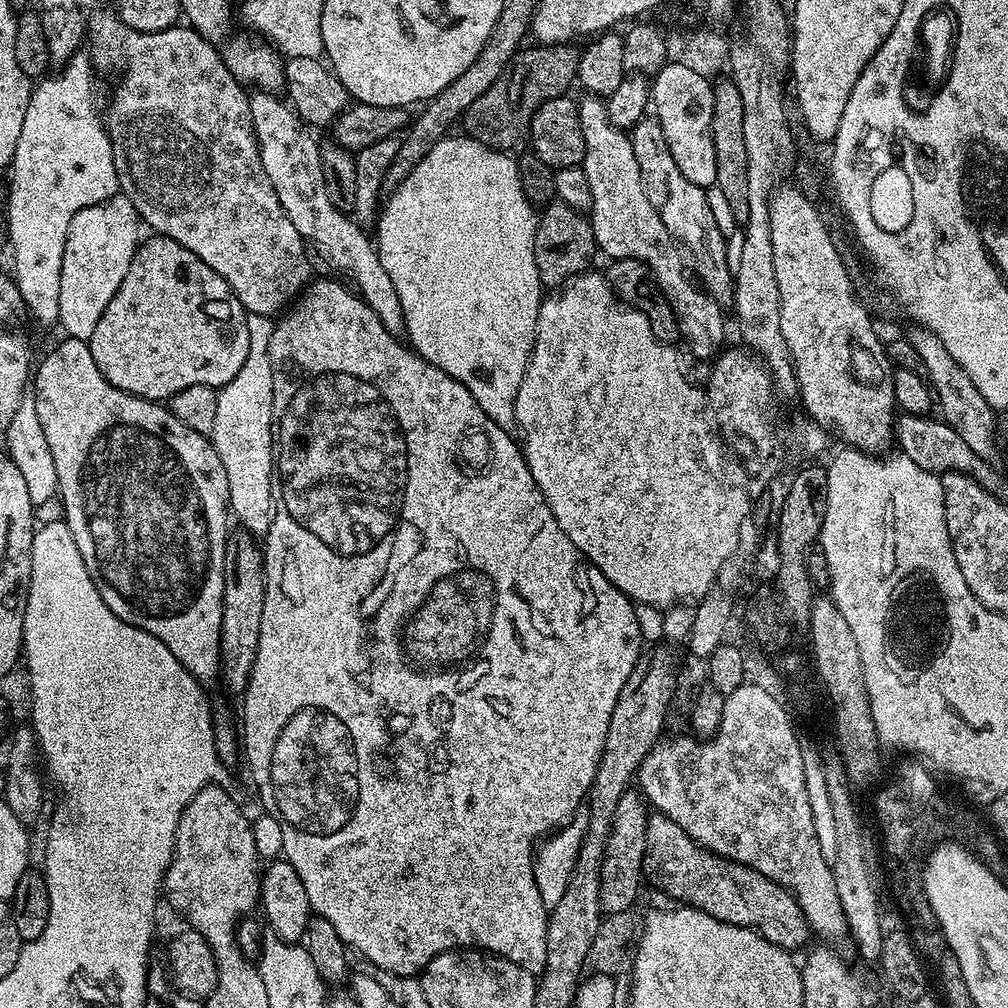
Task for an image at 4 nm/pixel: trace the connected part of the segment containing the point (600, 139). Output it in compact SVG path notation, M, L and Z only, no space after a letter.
M588 94L583 98L585 100L581 99L578 104L582 138L586 142L582 167L586 182L590 182L590 223L596 247L612 260L634 258L645 264L678 318L683 343L688 343L689 350L698 359L711 361L720 355L726 344L721 301L708 295L690 275L681 245L676 243L670 230L662 226L658 210L650 206L650 198L646 198L646 190L642 190L642 174L638 174L638 158L634 158L631 135L611 124L606 103L601 97Z

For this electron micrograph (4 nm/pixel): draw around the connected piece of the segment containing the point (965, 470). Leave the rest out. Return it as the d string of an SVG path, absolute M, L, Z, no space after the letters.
M903 413L897 415L894 425L894 444L897 449L905 456L910 458L910 462L922 466L922 470L930 470L937 474L945 472L961 472L970 478L974 478L986 490L997 494L1003 493L1004 480L995 472L993 465L989 461L978 458L950 425L944 423L943 419L935 418L931 415L915 416L914 414Z

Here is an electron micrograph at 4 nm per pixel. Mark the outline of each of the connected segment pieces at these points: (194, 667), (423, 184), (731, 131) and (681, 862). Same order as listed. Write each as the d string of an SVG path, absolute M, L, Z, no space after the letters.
M71 338L62 339L57 348L52 348L44 356L44 361L39 361L38 367L34 372L34 395L36 398L38 420L42 424L42 431L46 434L46 441L52 448L54 456L54 466L57 467L57 482L59 484L59 499L64 499L63 519L70 526L70 530L74 534L74 538L78 542L78 554L84 556L86 562L86 570L90 574L90 578L94 582L94 586L98 590L98 594L102 594L102 602L106 602L110 606L110 610L114 614L118 614L118 618L122 618L127 624L138 626L142 630L146 630L150 634L154 634L154 638L158 638L162 642L166 642L166 646L170 646L170 654L174 654L174 658L178 658L178 662L182 662L182 666L188 668L188 673L196 677L201 682L209 682L208 680L217 679L220 676L220 635L222 634L222 590L224 589L224 559L226 558L226 542L228 541L228 533L230 531L230 505L228 502L228 483L226 482L226 466L222 466L222 458L218 458L218 450L212 445L211 439L202 434L198 434L194 430L190 430L190 426L186 426L182 422L178 422L178 418L174 418L174 414L168 411L163 403L155 400L143 400L141 396L130 396L122 390L118 390L114 386L110 386L110 382L106 382L106 378L102 374L102 370L98 370L98 366L94 362L94 354L90 354L87 340L74 340Z
M448 134L440 139L434 148L418 162L414 170L411 170L409 177L391 190L387 197L389 200L383 201L378 212L378 219L374 224L374 228L376 228L374 243L382 267L385 268L386 274L390 274L390 282L394 282L394 290L398 292L398 302L402 302L404 332L409 340L407 343L423 360L438 366L443 372L450 374L450 378L462 382L462 386L466 386L466 390L470 390L474 402L478 402L481 410L495 424L511 429L516 422L518 386L522 386L524 371L530 362L532 347L536 341L536 327L542 299L542 285L534 258L534 238L536 237L538 216L533 204L529 202L522 190L516 160L507 152L495 152L494 149L487 148L485 144L481 144L479 140L474 140L467 134L459 135Z
M720 78L712 85L714 94L714 114L712 115L712 137L714 138L714 158L718 162L718 174L714 187L722 190L737 225L743 226L750 218L750 174L748 173L748 155L746 154L746 134L742 131L744 111L742 94L730 78Z
M666 816L648 817L643 875L647 883L649 880L658 891L673 896L681 905L696 908L727 924L748 928L779 948L797 950L810 937L802 906L798 906L788 889L766 878L766 874L758 874L758 870L707 852L685 834L678 822Z

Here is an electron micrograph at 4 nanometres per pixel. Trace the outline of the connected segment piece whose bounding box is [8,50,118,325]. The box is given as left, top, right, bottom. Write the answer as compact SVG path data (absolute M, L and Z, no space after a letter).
M78 51L61 68L64 69L57 76L49 75L33 87L30 106L26 106L26 118L22 118L22 134L18 134L18 146L10 165L12 189L8 192L11 275L16 281L27 315L32 315L40 324L53 325L59 318L59 279L63 250L66 249L67 227L80 210L108 200L118 188L108 130L104 126L101 109L100 112L96 109L97 73L89 53Z

